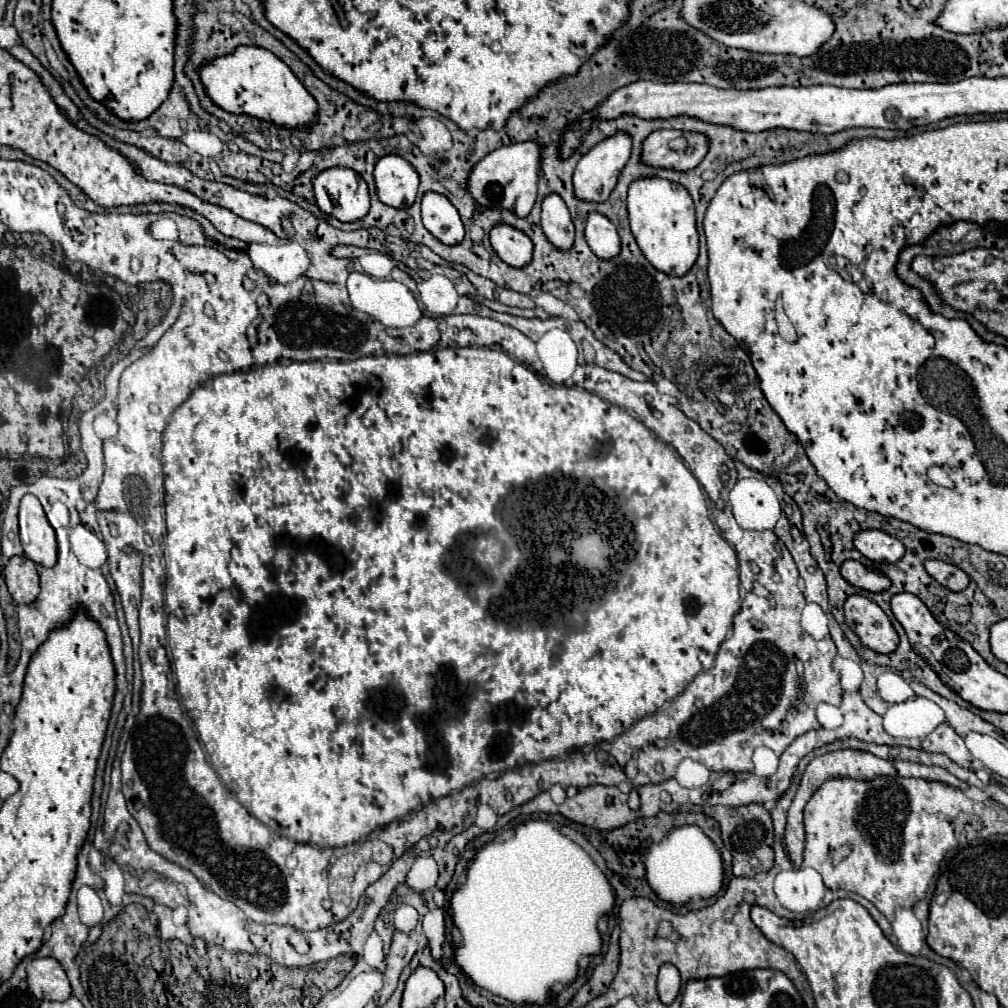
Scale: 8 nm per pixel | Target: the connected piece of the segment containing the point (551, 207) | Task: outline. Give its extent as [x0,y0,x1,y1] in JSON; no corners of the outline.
[541,194,575,252]

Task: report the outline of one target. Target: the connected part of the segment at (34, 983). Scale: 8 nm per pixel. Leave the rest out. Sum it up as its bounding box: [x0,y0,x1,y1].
[27,958,71,1000]

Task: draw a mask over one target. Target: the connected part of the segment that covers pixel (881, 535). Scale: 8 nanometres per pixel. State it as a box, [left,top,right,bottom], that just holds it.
[853,530,905,562]

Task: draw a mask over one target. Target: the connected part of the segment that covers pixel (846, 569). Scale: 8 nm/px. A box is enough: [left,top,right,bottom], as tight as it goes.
[841,560,891,592]

